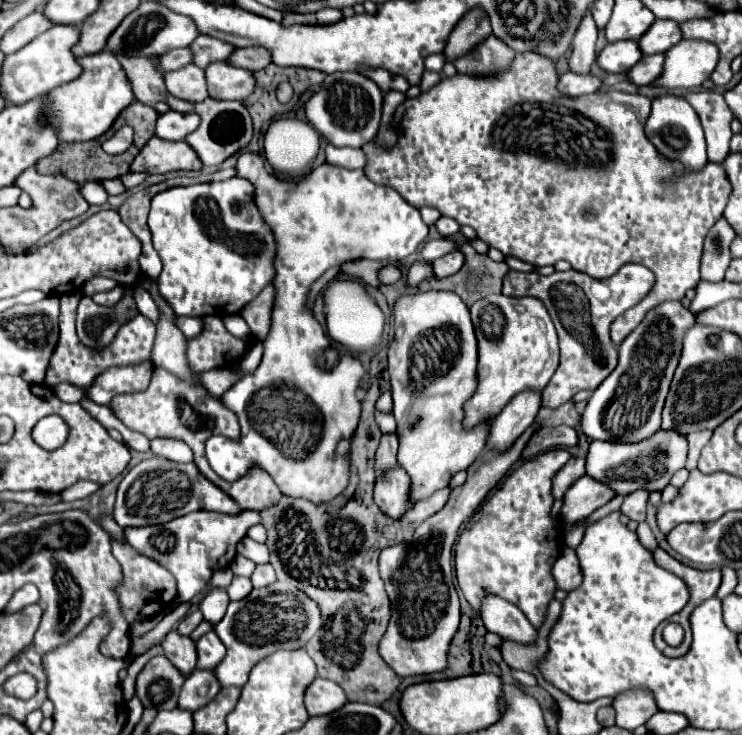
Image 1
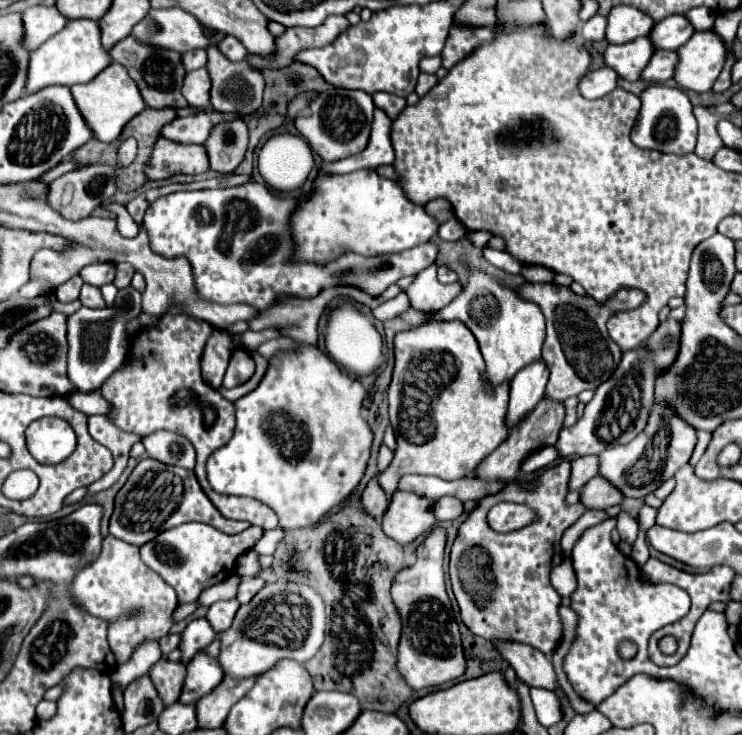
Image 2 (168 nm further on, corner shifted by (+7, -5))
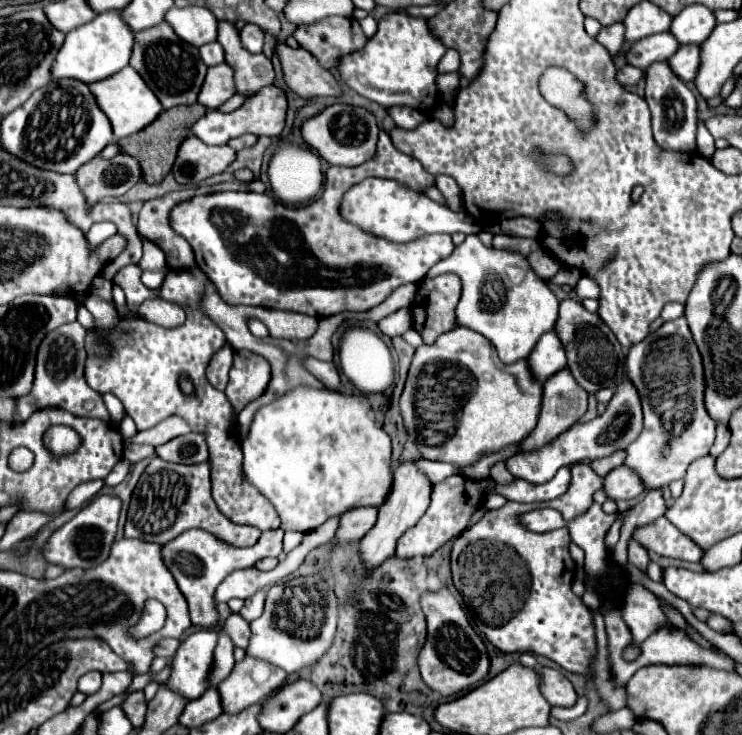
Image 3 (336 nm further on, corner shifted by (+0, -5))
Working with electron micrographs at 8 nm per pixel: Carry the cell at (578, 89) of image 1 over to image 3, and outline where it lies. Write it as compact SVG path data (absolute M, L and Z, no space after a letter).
M626 65L624 69L620 69L618 75L616 75L616 79L618 79L622 85L638 83L642 77L644 77L644 71L640 71L638 67L630 67L630 65Z

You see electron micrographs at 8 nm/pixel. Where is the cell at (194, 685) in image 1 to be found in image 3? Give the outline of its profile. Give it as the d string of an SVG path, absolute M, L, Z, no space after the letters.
M224 631L218 633L218 645L214 651L214 669L212 669L212 687L218 687L218 683L222 679L228 677L228 673L234 667L234 643L232 639L228 639L228 635L224 635Z

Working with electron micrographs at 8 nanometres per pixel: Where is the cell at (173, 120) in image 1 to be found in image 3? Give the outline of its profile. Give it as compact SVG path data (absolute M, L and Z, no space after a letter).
M266 85L262 87L258 93L254 93L252 97L246 99L246 103L242 107L238 107L232 113L222 113L222 111L208 111L200 121L196 121L192 125L192 135L196 135L198 139L202 139L208 145L226 145L230 139L236 139L244 133L252 133L256 137L278 137L284 129L284 121L286 121L286 93L284 89L276 87L276 85Z

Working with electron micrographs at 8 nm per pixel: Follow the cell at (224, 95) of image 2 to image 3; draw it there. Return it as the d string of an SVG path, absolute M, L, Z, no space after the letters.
M230 21L218 23L218 41L224 47L226 63L236 71L236 91L244 97L254 95L264 85L274 83L274 69L266 55L252 55L240 43L240 33Z

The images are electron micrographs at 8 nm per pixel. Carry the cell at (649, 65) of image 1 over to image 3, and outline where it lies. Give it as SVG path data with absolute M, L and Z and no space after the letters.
M682 45L668 63L682 81L694 81L700 67L700 45Z

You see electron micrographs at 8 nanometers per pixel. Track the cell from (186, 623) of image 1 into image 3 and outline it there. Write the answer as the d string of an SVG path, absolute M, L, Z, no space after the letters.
M172 637L160 639L160 643L156 645L156 657L168 657L168 659L172 659L174 653L176 653L176 649L178 649L178 645L180 645L178 639L172 639Z

